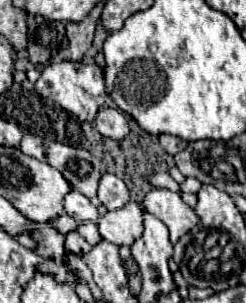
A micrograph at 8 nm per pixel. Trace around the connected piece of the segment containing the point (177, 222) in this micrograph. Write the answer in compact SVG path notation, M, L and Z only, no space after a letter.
M154 188L146 194L142 206L146 212L154 214L168 226L172 244L178 242L180 236L188 234L192 228L198 226L196 212L188 204L184 204L178 192L170 192L166 188Z

